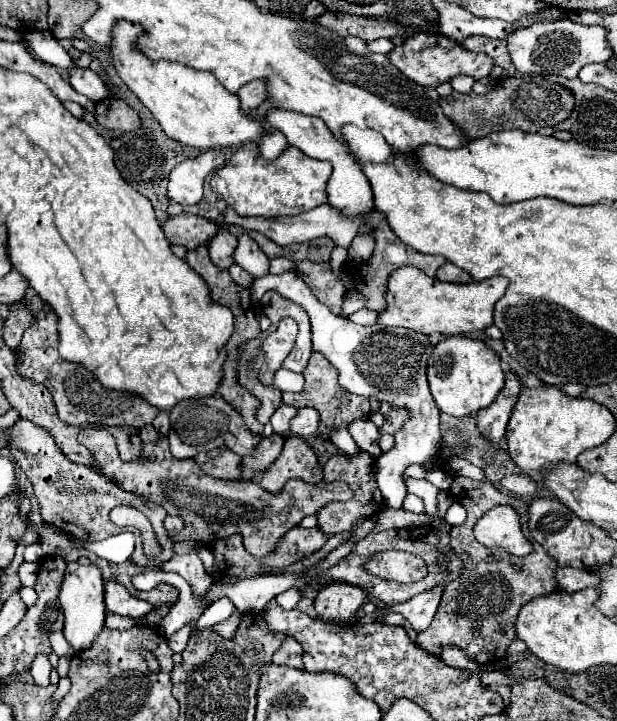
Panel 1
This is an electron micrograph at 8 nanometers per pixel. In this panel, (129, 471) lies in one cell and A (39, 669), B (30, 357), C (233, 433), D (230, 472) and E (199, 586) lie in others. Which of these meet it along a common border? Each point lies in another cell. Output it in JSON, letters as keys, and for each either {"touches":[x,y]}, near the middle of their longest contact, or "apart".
{"A":"apart","B":{"touches":[91,425]},"C":{"touches":[175,455]},"D":{"touches":[217,477]},"E":{"touches":[203,542]}}

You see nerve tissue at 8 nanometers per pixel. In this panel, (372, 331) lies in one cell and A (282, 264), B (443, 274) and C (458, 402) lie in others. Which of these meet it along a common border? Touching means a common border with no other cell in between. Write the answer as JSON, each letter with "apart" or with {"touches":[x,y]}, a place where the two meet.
{"A":{"touches":[280,273]},"B":"apart","C":{"touches":[429,385]}}

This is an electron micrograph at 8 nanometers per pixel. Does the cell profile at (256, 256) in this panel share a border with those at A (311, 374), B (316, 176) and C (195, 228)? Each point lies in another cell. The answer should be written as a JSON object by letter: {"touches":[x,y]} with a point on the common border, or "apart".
{"A":"apart","B":"apart","C":"apart"}

